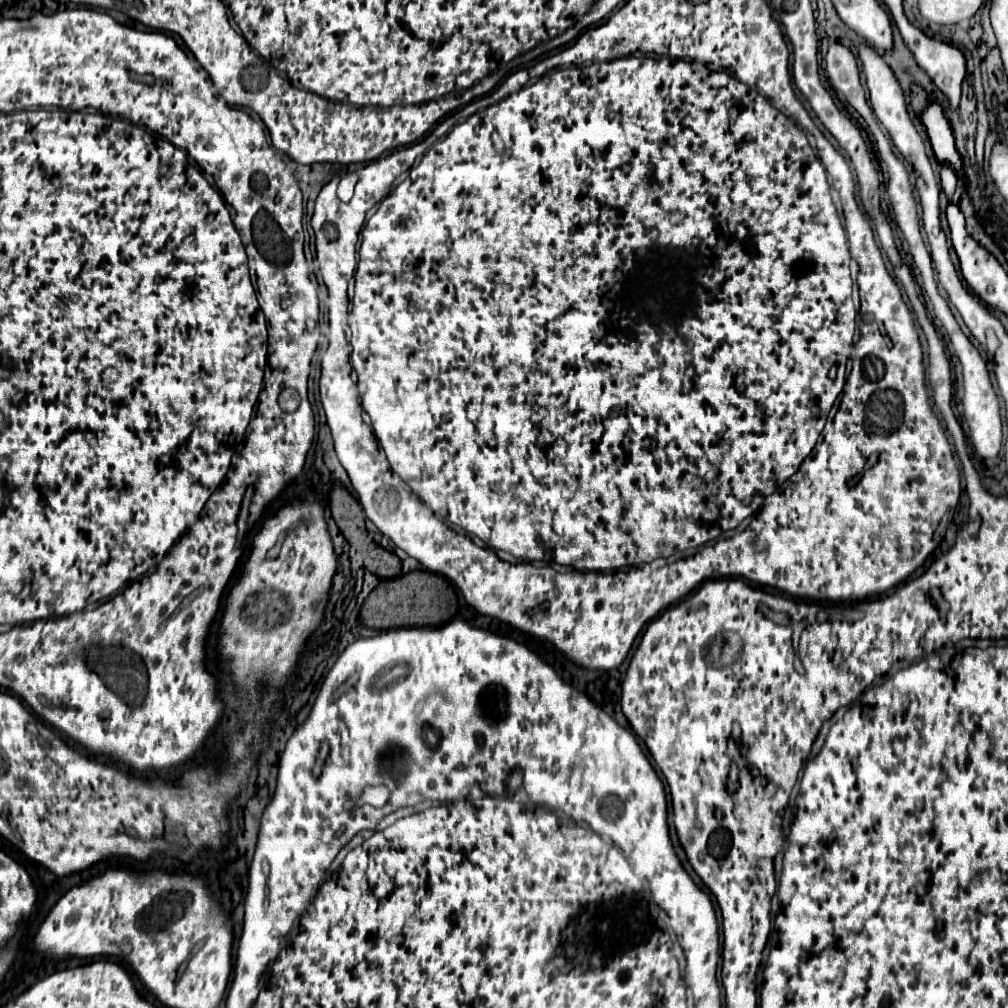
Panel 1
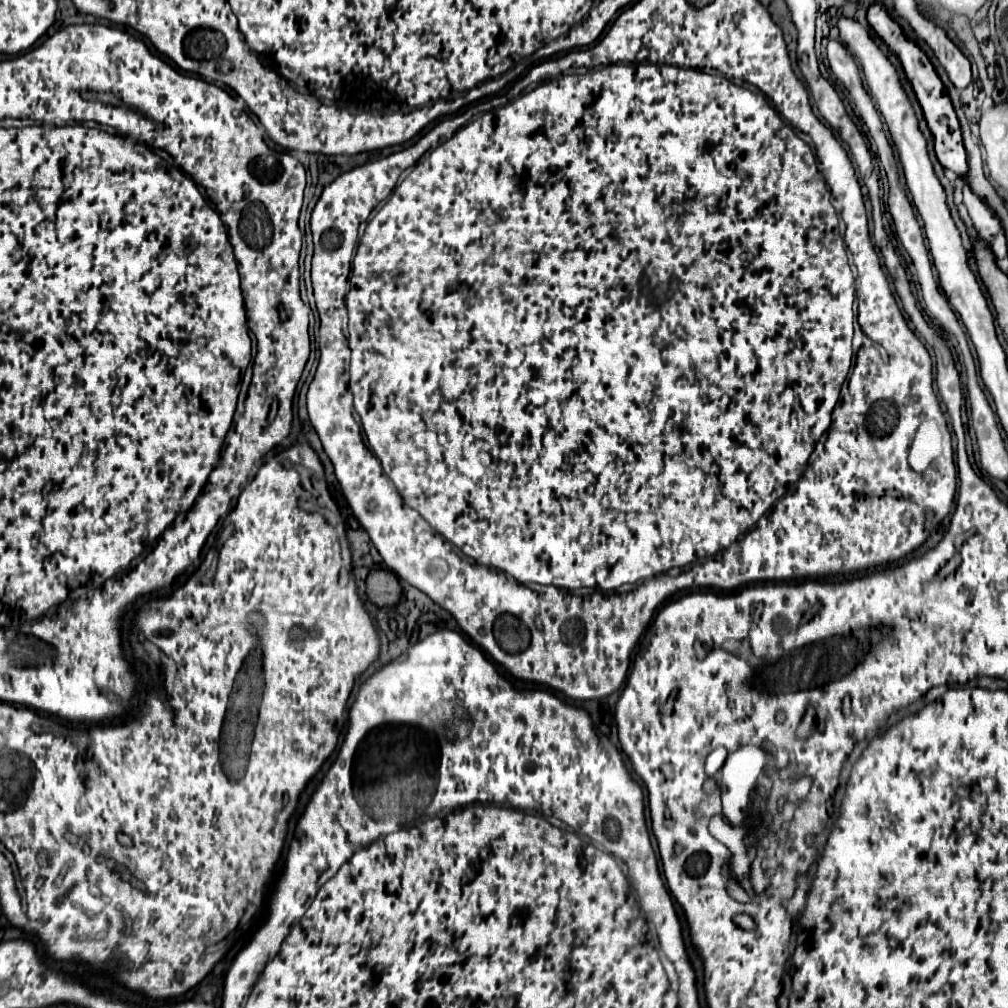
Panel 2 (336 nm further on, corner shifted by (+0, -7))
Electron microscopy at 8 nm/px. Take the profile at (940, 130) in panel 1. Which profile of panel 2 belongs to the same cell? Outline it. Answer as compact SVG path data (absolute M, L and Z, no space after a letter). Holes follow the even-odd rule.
M873 4L869 8L867 20L869 20L871 28L875 30L875 34L897 54L897 58L899 58L899 62L901 62L901 66L905 70L905 76L911 82L911 86L915 90L915 96L917 96L917 100L919 100L919 104L923 108L927 126L929 126L929 130L933 134L933 140L935 140L935 154L937 154L941 166L945 170L953 170L957 176L967 176L969 164L967 164L967 154L965 154L965 146L963 146L963 140L961 140L961 126L959 126L957 114L953 110L951 98L947 96L945 86L939 80L933 64L929 62L929 58L925 56L925 52L917 44L913 44L911 40L905 38L905 34L901 32L899 24L887 14L887 10L881 4Z

